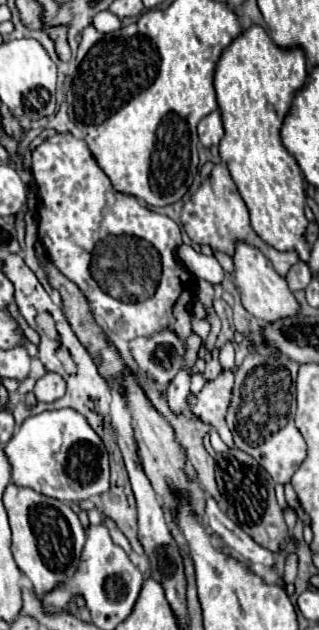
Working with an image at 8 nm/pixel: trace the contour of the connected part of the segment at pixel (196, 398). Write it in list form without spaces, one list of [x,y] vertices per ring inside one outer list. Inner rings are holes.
[[[222,371],[216,379],[204,383],[200,393],[190,393],[186,399],[192,415],[198,417],[202,423],[212,425],[212,429],[218,431],[218,435],[222,437],[222,441],[228,447],[234,447],[232,435],[230,435],[226,421],[224,421],[226,407],[230,403],[232,383],[234,383],[232,371]]]

